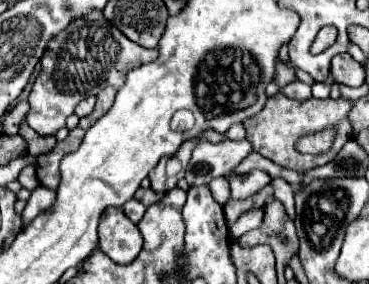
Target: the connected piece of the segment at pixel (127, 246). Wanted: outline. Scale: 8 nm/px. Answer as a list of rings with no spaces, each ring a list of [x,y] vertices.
[[[107,208],[99,220],[99,248],[117,264],[129,264],[139,256],[143,238],[139,228],[121,208]]]

